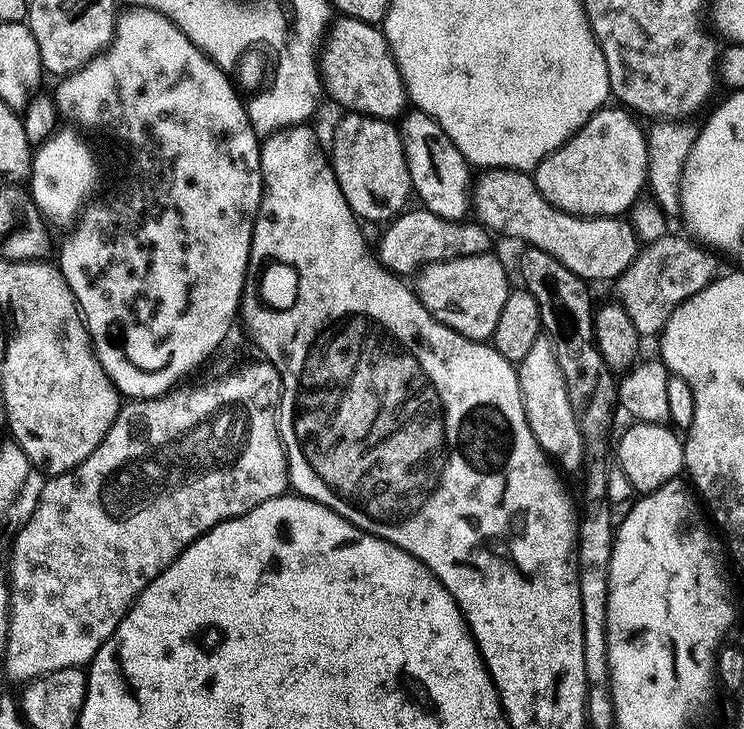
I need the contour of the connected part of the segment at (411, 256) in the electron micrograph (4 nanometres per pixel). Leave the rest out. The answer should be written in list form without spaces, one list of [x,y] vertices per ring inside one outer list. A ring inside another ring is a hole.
[[[417,207],[417,212],[405,210],[395,217],[387,225],[388,228],[380,236],[380,252],[378,251],[378,260],[388,271],[399,274],[401,277],[408,278],[413,274],[419,273],[421,268],[427,268],[429,264],[436,264],[439,260],[462,260],[469,256],[483,256],[489,251],[488,236],[489,229],[485,228],[479,222],[461,222],[459,220],[447,220],[441,216],[436,216],[429,212],[427,208]]]

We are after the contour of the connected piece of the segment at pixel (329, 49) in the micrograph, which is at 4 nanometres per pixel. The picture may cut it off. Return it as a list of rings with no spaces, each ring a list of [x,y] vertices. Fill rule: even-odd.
[[[351,18],[337,19],[331,27],[318,63],[323,91],[327,95],[329,92],[348,112],[395,121],[409,107],[404,75],[400,73],[396,59],[390,54],[386,55],[384,33],[375,24]]]

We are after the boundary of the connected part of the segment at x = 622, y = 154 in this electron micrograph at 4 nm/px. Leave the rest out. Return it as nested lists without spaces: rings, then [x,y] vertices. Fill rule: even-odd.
[[[601,106],[593,116],[581,126],[576,133],[570,137],[565,144],[558,150],[554,150],[539,166],[534,170],[534,179],[538,190],[542,194],[542,198],[546,198],[546,202],[550,202],[558,210],[568,212],[572,216],[614,216],[619,217],[621,214],[627,213],[629,209],[636,203],[635,200],[639,198],[640,191],[644,192],[648,182],[648,138],[645,129],[640,129],[641,121],[629,109],[623,106]]]

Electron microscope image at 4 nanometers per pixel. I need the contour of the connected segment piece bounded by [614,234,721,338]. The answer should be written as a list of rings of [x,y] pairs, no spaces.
[[[667,234],[657,241],[645,243],[634,262],[614,281],[620,295],[617,296],[618,303],[624,307],[626,314],[630,314],[630,322],[634,322],[641,337],[659,337],[675,308],[682,306],[686,298],[698,294],[698,290],[715,280],[721,271],[720,260],[711,247],[684,236]]]

